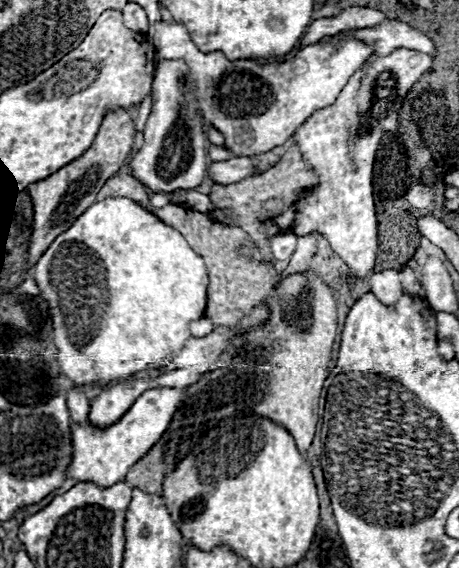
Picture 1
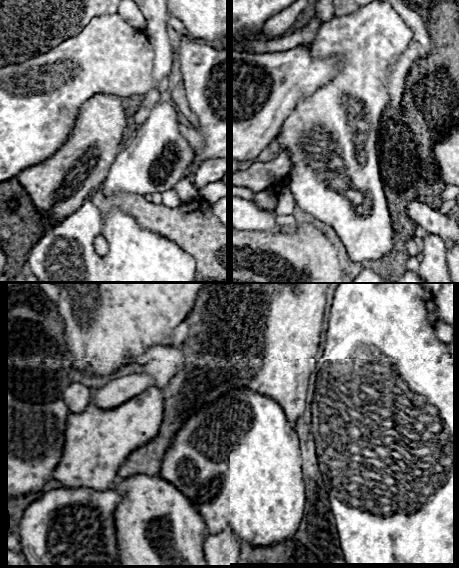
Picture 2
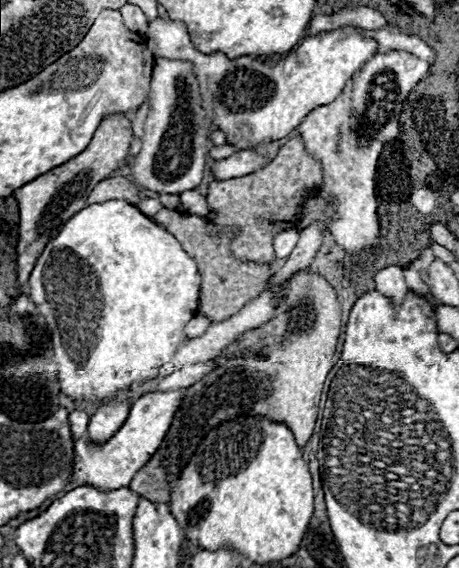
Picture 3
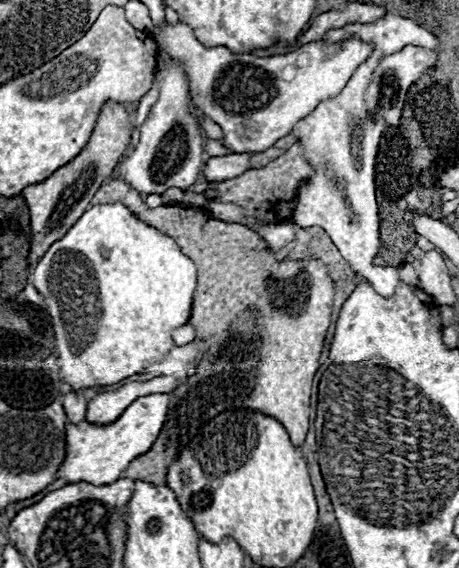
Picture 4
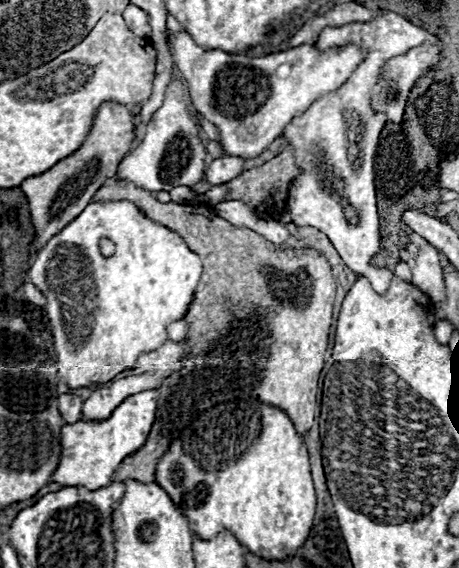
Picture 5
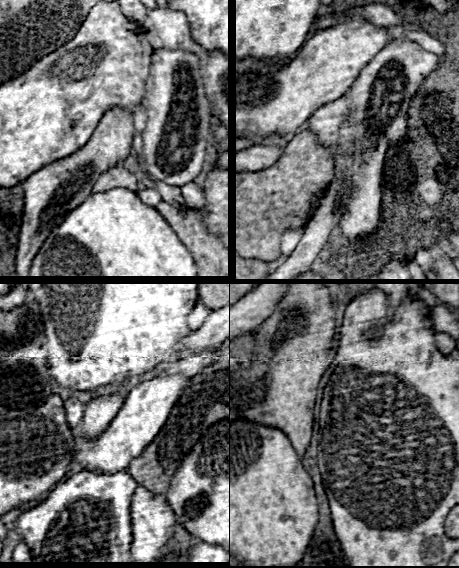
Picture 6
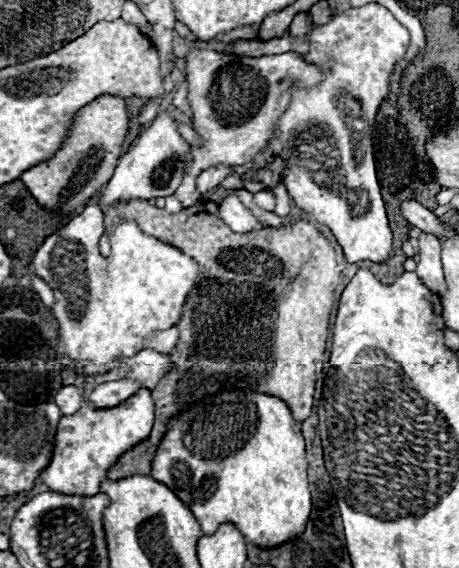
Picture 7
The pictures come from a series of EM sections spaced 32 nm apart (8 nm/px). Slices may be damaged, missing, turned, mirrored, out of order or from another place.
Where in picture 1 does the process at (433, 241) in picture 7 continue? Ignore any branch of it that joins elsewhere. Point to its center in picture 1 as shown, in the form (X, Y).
(438, 286)

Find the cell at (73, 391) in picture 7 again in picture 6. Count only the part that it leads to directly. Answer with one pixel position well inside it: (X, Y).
(75, 410)

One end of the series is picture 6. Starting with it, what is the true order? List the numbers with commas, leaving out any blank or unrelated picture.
6, 3, 1, 4, 5, 2, 7

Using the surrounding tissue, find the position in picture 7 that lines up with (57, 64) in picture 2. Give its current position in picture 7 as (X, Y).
(61, 67)

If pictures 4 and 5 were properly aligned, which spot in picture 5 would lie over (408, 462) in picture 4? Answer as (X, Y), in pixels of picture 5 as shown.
(400, 459)

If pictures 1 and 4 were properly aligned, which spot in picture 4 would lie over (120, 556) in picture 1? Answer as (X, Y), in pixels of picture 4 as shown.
(125, 548)

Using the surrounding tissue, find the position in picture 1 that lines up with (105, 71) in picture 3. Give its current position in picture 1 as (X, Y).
(107, 71)

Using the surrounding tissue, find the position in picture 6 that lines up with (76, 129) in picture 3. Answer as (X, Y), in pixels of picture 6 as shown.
(77, 119)

